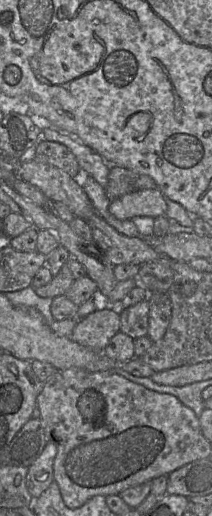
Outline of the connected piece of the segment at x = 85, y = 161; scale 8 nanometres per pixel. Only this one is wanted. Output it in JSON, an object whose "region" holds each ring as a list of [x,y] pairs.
{"region":[[[48,128],[41,130],[40,140],[55,141],[65,145],[74,154],[79,167],[89,173],[102,187],[106,187],[110,165],[96,151],[79,140]]]}

